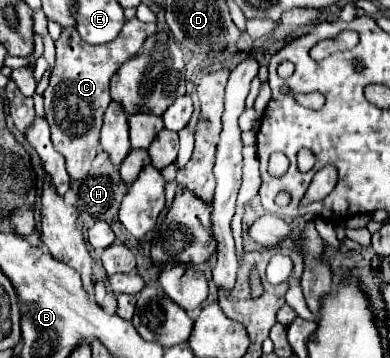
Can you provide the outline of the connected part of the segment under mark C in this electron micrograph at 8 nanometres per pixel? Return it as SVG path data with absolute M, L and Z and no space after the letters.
M137 18L127 20L121 34L109 42L91 46L83 42L75 28L63 28L57 46L57 64L51 72L49 86L43 94L47 122L51 126L51 142L55 150L65 156L67 172L71 180L83 180L91 168L93 158L99 150L99 130L103 124L103 114L111 102L109 80L121 68L123 62L137 56L145 38L157 32L155 24L143 24Z

